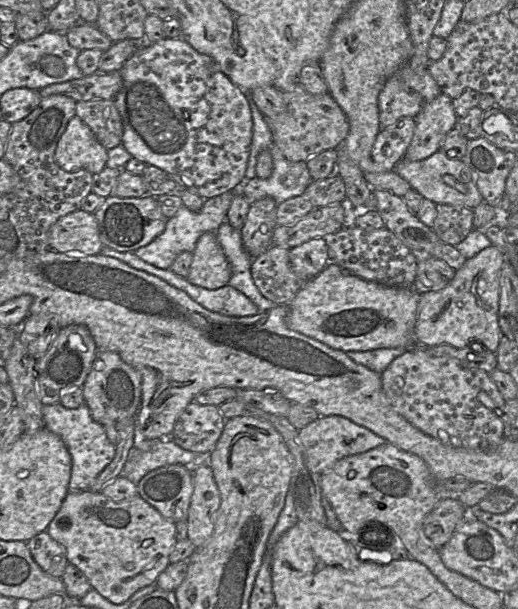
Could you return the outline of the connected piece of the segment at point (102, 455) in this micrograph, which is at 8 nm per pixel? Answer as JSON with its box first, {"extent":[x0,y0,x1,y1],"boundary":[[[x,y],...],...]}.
{"extent":[42,403,116,492],"boundary":[[[57,403],[43,406],[42,412],[45,427],[62,439],[71,454],[70,492],[89,490],[99,474],[113,461],[116,446],[108,439],[102,424],[93,419],[86,404],[76,409],[68,409],[61,403]]]}

